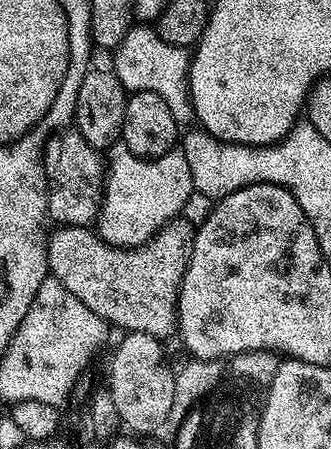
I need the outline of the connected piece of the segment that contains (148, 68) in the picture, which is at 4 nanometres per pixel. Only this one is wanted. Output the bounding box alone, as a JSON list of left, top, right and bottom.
[112,23,194,125]

